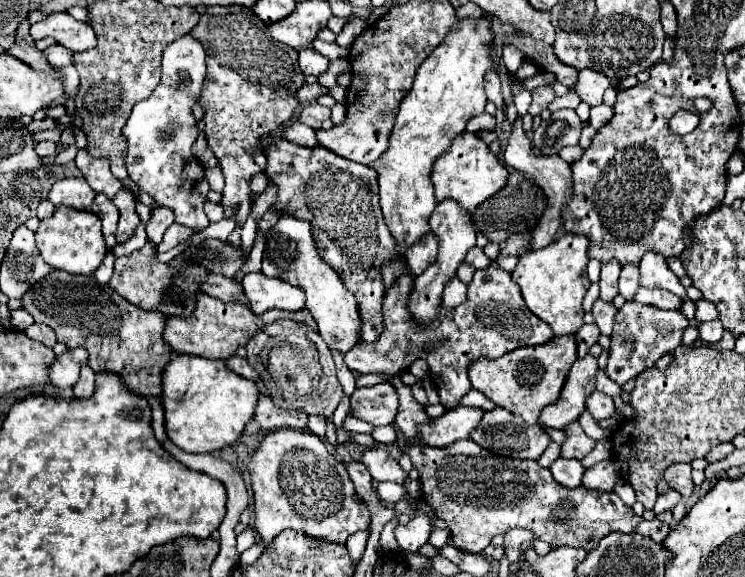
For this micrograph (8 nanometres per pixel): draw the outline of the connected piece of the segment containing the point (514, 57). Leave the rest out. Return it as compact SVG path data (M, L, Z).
M509 45L509 47L503 49L503 57L501 59L503 59L507 71L511 71L511 73L515 73L521 67L521 63L523 63L523 55L513 45Z

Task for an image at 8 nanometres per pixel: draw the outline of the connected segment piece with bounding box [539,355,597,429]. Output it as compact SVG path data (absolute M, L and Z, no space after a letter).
M587 355L583 359L577 359L567 375L561 397L541 411L539 423L553 429L565 429L569 423L577 421L579 415L585 411L587 397L595 391L595 375L595 357Z

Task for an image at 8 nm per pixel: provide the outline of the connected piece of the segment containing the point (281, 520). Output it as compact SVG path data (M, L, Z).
M277 429L271 431L255 451L253 459L249 461L251 485L253 485L253 501L255 501L255 529L259 531L265 545L271 545L273 539L285 531L301 531L311 539L321 539L327 543L345 545L347 537L355 531L367 529L371 523L371 513L365 503L355 501L355 487L349 479L349 473L341 461L337 461L323 441L307 431L297 429Z

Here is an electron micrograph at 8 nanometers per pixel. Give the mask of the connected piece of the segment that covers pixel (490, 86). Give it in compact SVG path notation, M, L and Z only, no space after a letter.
M489 69L485 75L485 93L487 93L487 99L493 101L497 107L505 107L501 97L501 81L495 69Z

